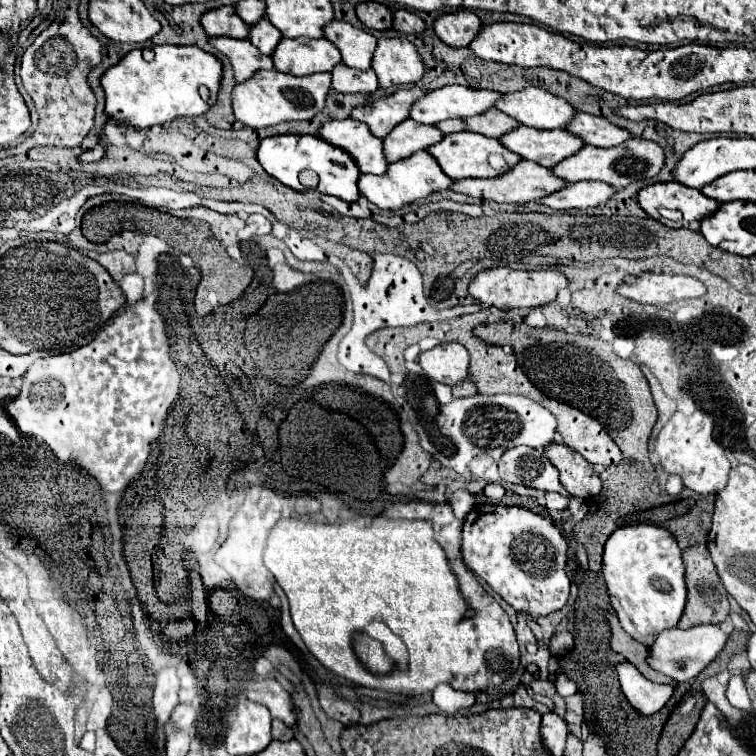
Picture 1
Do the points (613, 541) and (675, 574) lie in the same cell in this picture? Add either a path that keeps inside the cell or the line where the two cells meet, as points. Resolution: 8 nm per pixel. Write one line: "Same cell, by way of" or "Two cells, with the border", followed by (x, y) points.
Same cell, by way of (644, 557)

